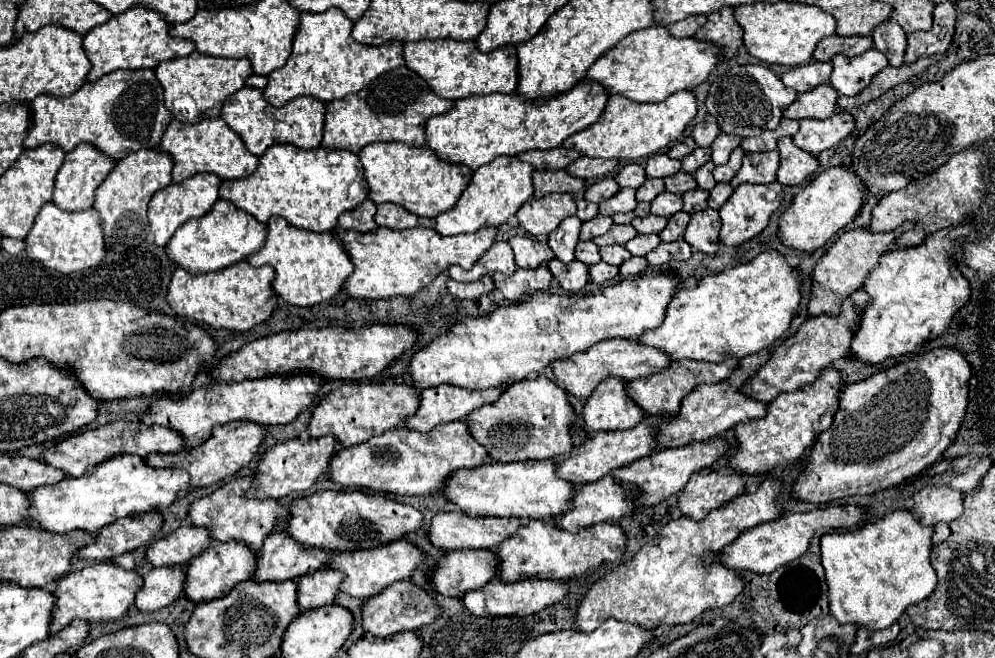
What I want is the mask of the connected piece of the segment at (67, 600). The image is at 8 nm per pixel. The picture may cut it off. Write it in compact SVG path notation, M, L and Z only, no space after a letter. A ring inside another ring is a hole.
M100 561L80 571L74 571L58 581L56 615L52 615L52 633L68 627L74 619L84 621L116 621L126 617L128 609L134 607L136 593L142 587L142 577L136 571L126 571L110 561Z

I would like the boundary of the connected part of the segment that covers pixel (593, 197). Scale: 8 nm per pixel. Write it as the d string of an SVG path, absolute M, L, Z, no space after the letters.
M604 177L600 181L596 181L594 185L590 185L584 193L584 199L586 201L592 201L592 203L600 203L604 199L610 199L612 195L618 193L618 183L614 181L614 177Z

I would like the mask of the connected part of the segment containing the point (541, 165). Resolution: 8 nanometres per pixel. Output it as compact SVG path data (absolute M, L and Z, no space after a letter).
M556 147L548 151L534 149L534 151L524 151L518 155L518 159L530 163L534 169L564 169L578 157L580 157L580 151L564 149L564 147Z

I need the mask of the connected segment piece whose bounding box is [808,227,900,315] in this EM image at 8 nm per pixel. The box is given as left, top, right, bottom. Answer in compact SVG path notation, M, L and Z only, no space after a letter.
M858 227L852 231L846 231L834 241L834 245L828 249L828 253L818 261L814 273L812 273L812 297L808 303L810 315L830 313L840 315L840 303L848 299L858 287L864 285L868 273L878 265L878 259L882 253L890 251L892 243L898 239L898 231L890 233L874 233L866 227Z

